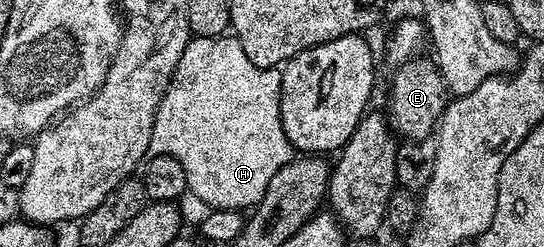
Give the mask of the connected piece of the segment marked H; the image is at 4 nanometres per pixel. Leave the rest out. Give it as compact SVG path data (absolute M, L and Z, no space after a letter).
M231 35L198 36L189 39L186 50L172 75L172 83L160 97L160 109L154 118L150 149L178 158L186 170L188 192L196 195L209 209L248 210L259 204L270 178L293 159L294 149L286 138L280 117L279 67L259 68L246 58L239 40Z

